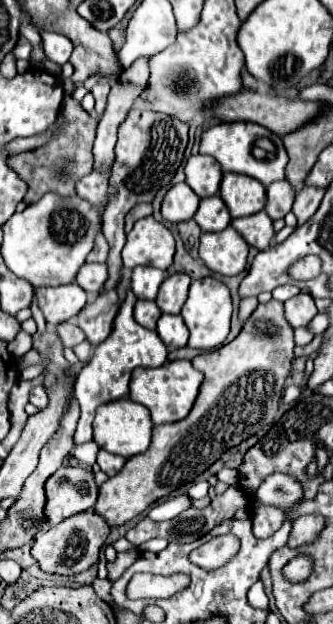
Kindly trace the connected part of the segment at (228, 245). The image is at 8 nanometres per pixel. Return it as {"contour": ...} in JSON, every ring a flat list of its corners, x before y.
{"contour":[[233,227,219,233,201,233,199,257,215,273,237,275,245,269,249,255,249,245]]}

